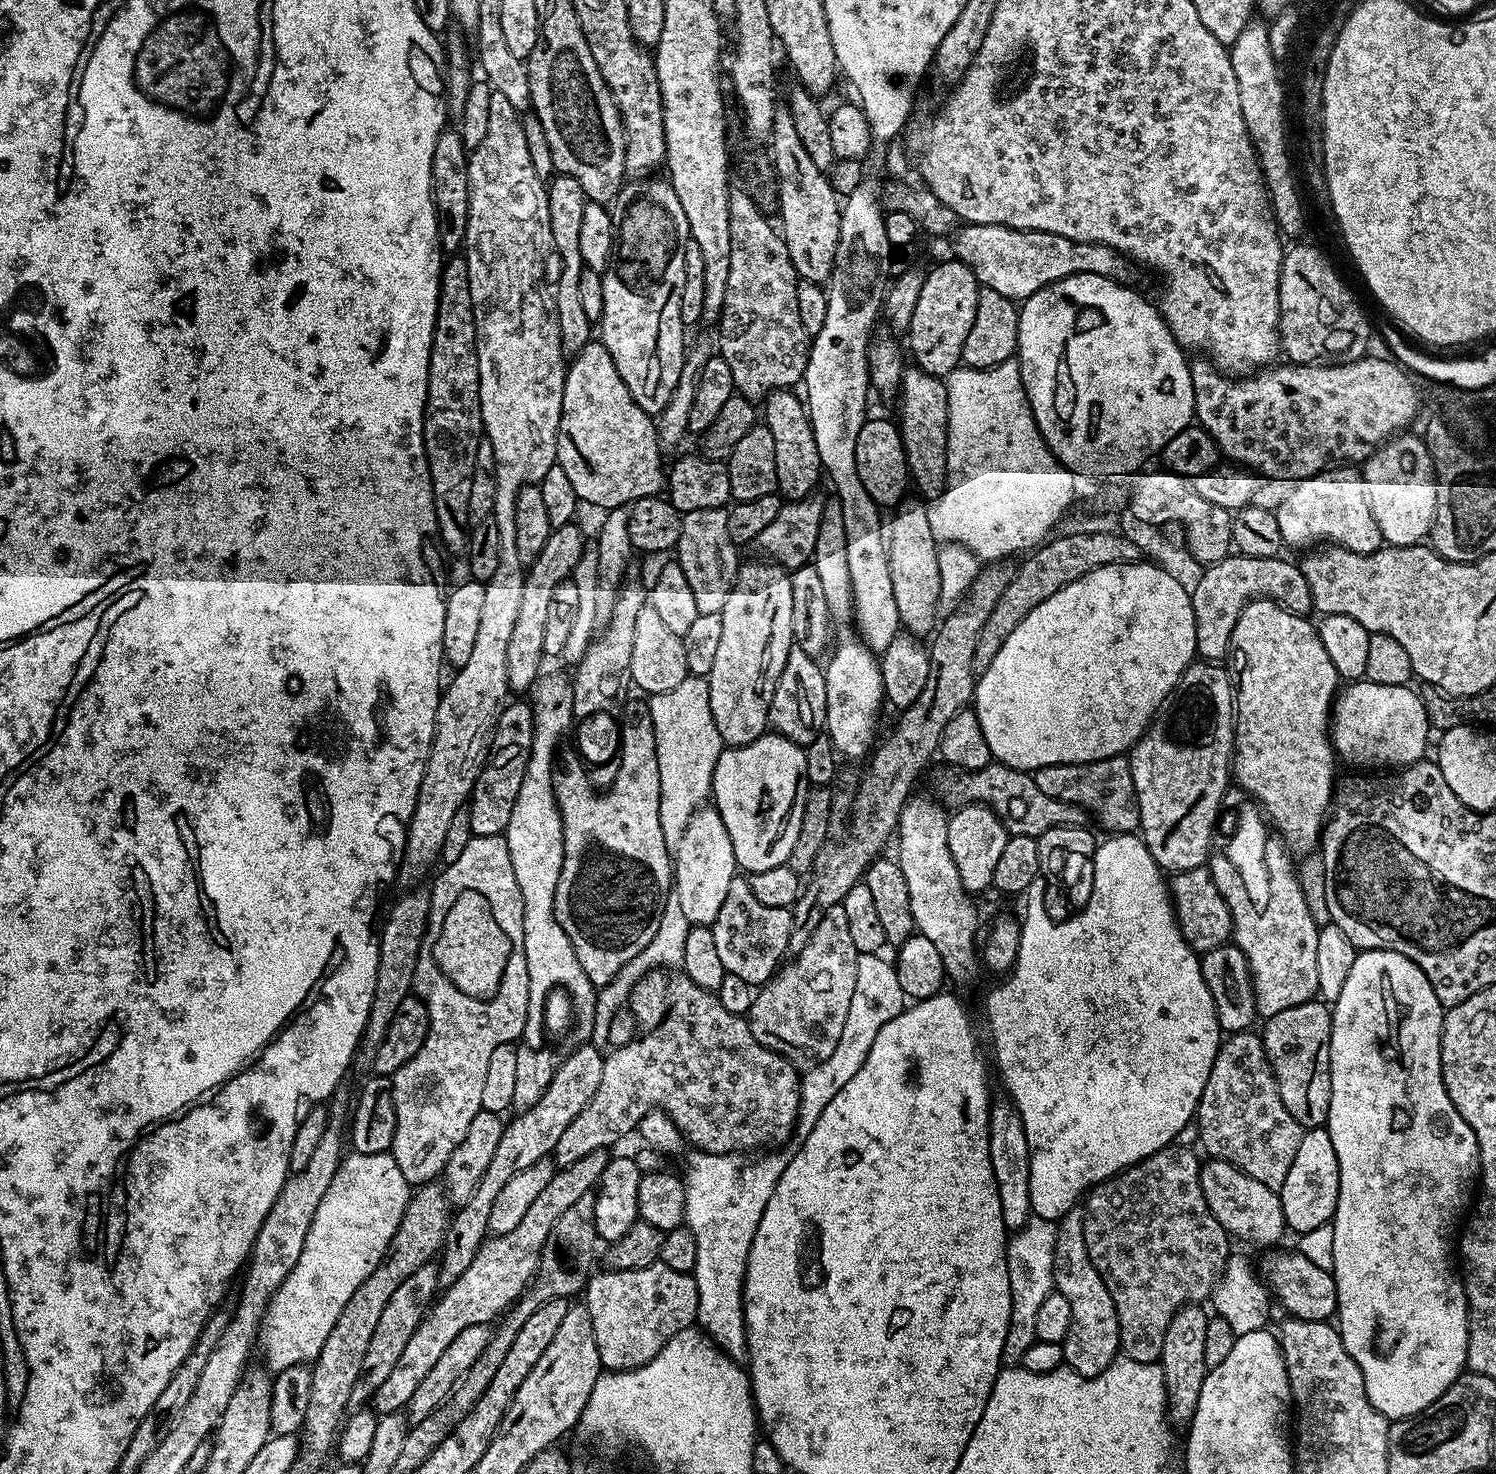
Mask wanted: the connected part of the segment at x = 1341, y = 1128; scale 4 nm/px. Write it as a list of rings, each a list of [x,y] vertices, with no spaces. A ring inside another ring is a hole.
[[[1370,948],[1357,951],[1354,966],[1342,986],[1342,994],[1338,994],[1332,1009],[1332,1037],[1330,1038],[1330,1074],[1332,1075],[1332,1093],[1328,1107],[1326,1127],[1330,1134],[1330,1142],[1334,1142],[1334,1154],[1338,1154],[1338,1170],[1340,1171],[1340,1189],[1336,1203],[1336,1215],[1332,1217],[1334,1226],[1334,1258],[1331,1271],[1336,1277],[1336,1314],[1340,1320],[1338,1331],[1350,1358],[1358,1362],[1358,1370],[1362,1370],[1362,1378],[1366,1382],[1366,1394],[1370,1402],[1389,1421],[1405,1420],[1408,1416],[1417,1416],[1426,1406],[1433,1404],[1453,1382],[1465,1371],[1468,1359],[1468,1317],[1470,1309],[1468,1296],[1464,1292],[1464,1282],[1458,1271],[1458,1260],[1454,1255],[1454,1245],[1458,1240],[1456,1223],[1465,1215],[1470,1204],[1472,1180],[1478,1176],[1480,1151],[1474,1138],[1474,1130],[1458,1114],[1454,1102],[1450,1102],[1450,1094],[1442,1078],[1440,1065],[1440,1035],[1444,1025],[1446,1011],[1438,994],[1430,986],[1426,974],[1410,958],[1390,950]]]

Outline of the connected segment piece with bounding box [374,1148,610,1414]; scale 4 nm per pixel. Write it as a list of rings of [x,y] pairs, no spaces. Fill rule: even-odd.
[[[599,1148],[586,1154],[586,1158],[578,1158],[578,1162],[574,1162],[569,1168],[553,1171],[550,1182],[546,1182],[546,1190],[542,1190],[542,1194],[538,1194],[538,1198],[530,1202],[526,1214],[522,1214],[522,1222],[518,1222],[518,1226],[514,1226],[514,1230],[506,1234],[485,1239],[466,1272],[439,1293],[418,1330],[414,1330],[414,1338],[406,1342],[406,1350],[402,1350],[398,1366],[394,1366],[390,1378],[386,1378],[382,1386],[378,1386],[374,1397],[377,1413],[400,1412],[414,1390],[418,1390],[418,1382],[422,1382],[422,1378],[430,1374],[434,1362],[438,1362],[446,1346],[454,1342],[455,1336],[462,1334],[466,1326],[491,1325],[523,1296],[525,1288],[536,1275],[536,1263],[540,1260],[540,1251],[550,1234],[550,1226],[558,1222],[560,1215],[566,1211],[566,1206],[578,1202],[582,1194],[595,1189],[609,1159],[609,1149]]]

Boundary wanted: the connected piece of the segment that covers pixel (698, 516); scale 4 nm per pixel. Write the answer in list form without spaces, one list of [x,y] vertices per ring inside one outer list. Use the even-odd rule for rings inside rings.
[[[711,508],[710,510],[690,510],[683,513],[680,518],[680,537],[674,549],[674,560],[682,566],[682,574],[686,574],[686,582],[690,582],[690,590],[694,590],[694,598],[698,602],[698,610],[700,614],[720,614],[732,590],[732,585],[737,581],[738,559],[736,560],[736,552],[738,545],[730,538],[730,530],[728,529],[728,514],[724,508]]]

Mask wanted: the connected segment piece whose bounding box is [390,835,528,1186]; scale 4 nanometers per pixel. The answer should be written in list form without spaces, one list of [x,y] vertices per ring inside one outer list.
[[[503,835],[473,836],[466,850],[462,850],[458,862],[444,864],[442,870],[444,873],[430,884],[428,925],[412,978],[415,995],[419,996],[428,1011],[428,1033],[418,1054],[414,1054],[414,1058],[410,1058],[390,1078],[396,1119],[390,1151],[394,1162],[398,1162],[398,1170],[402,1170],[402,1178],[406,1178],[412,1186],[435,1181],[443,1173],[450,1154],[463,1141],[470,1122],[482,1109],[482,1085],[486,1083],[486,1065],[490,1063],[490,1054],[494,1054],[498,1046],[519,1041],[528,1017],[525,949],[514,954],[492,994],[482,996],[480,1004],[454,994],[454,990],[434,974],[428,956],[446,908],[454,896],[468,888],[480,888],[480,892],[486,894],[496,920],[502,920],[504,930],[516,946],[524,946],[522,890],[518,890],[518,882],[514,878],[508,843]]]

